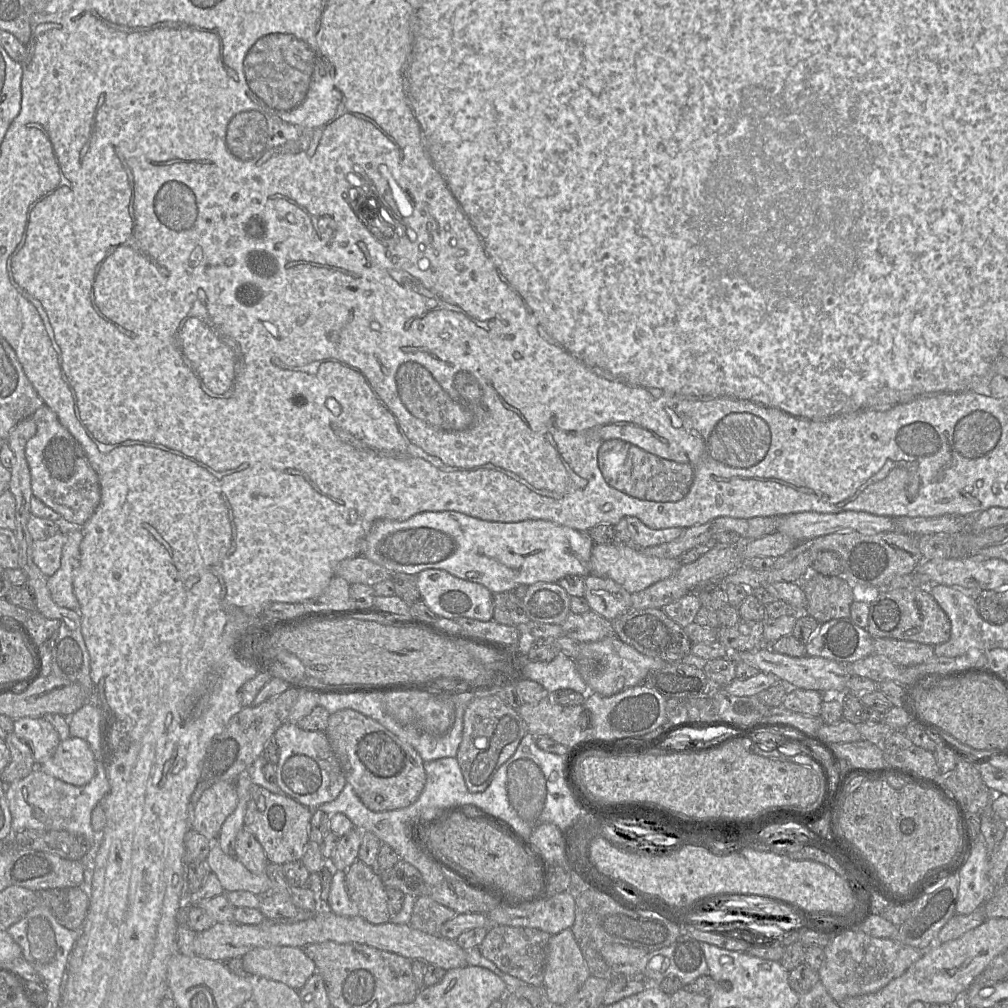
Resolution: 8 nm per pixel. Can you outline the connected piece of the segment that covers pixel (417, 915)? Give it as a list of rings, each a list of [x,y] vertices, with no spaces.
[[[428,896],[416,899],[409,925],[430,935],[439,935],[440,927],[457,913]]]

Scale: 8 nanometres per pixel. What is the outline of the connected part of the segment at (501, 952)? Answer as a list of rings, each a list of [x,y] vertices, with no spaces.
[[[493,925],[478,946],[483,957],[491,961],[502,972],[524,981],[527,984],[541,987],[544,978],[544,961],[546,946],[551,935],[536,928]]]

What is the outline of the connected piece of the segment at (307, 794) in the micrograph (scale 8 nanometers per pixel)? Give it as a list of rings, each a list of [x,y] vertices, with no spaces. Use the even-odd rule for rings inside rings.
[[[283,723],[274,733],[279,761],[276,765],[276,784],[283,793],[301,805],[316,809],[335,800],[346,785],[346,777],[323,731],[307,731],[297,723]]]

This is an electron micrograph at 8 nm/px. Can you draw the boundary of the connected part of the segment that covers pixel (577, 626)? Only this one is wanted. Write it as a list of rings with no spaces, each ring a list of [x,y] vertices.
[[[592,610],[582,614],[570,613],[561,626],[566,636],[580,643],[599,641],[614,634],[612,622]]]

